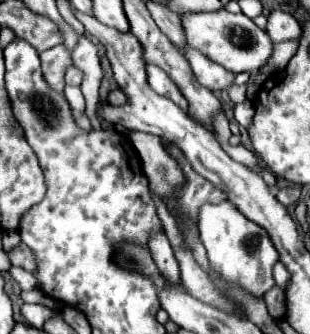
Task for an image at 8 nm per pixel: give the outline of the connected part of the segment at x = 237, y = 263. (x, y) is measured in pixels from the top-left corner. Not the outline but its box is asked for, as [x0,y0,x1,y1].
[199,202,279,318]

